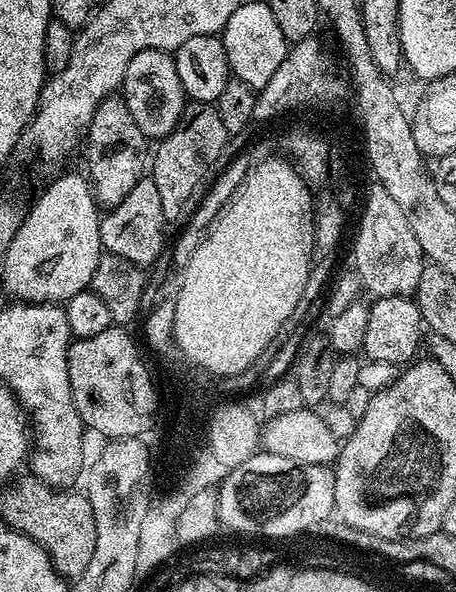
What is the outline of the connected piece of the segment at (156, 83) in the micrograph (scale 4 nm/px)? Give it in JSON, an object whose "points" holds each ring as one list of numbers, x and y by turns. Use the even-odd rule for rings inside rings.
{"points":[[143,50,130,60,122,87,122,97,134,124,142,128,145,139,159,140,166,137,184,115,186,95,182,80,178,80,175,57,166,50]]}

